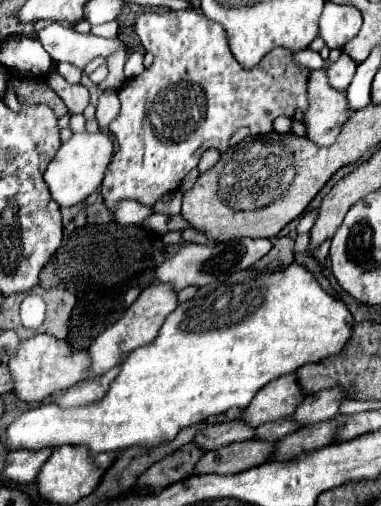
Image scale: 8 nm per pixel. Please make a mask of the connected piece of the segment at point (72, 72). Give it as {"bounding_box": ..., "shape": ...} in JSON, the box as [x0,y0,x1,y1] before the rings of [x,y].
{"bounding_box":[56,62,82,82],"shape":[[[60,62],[58,66],[56,66],[56,70],[68,80],[68,82],[80,82],[80,76],[82,76],[82,70],[80,68],[76,68],[76,66],[72,66],[72,64],[66,64],[66,62]]]}

